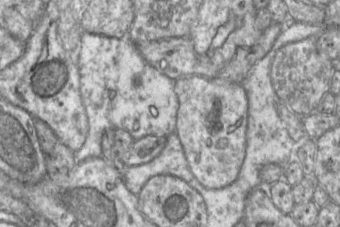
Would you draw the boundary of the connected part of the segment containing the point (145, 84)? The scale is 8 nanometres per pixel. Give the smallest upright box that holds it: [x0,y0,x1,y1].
[74,31,179,164]

